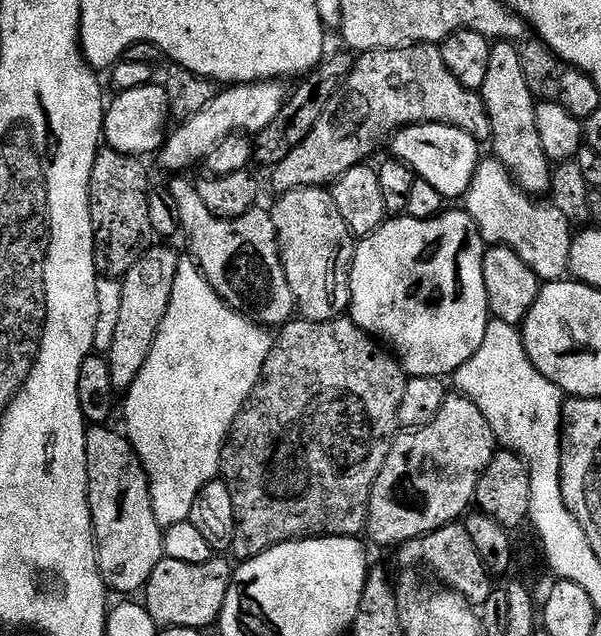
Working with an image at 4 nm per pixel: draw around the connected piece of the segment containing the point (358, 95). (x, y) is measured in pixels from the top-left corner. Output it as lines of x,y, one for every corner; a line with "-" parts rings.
413,44
397,50
361,53
351,76
344,81
338,101
308,138
274,167
272,182
281,195
315,186
331,187
350,168
367,163
376,146
384,141
385,145
404,127
419,126
421,122
462,128
481,144
492,137
492,121
483,98
454,80
454,72
446,68
439,45

